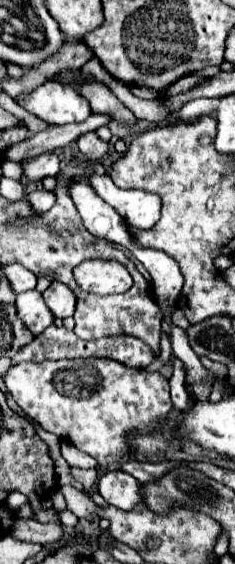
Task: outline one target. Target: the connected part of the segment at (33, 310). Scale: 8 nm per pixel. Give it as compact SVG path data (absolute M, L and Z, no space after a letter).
M26 291L16 295L16 307L18 307L18 317L26 323L26 327L38 335L46 327L54 323L54 315L50 309L44 305L42 295L38 291Z

